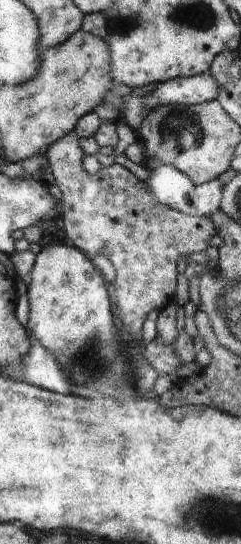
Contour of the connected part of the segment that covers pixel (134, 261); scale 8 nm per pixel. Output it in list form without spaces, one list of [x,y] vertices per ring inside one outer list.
[[[74,133],[56,142],[46,153],[49,169],[53,174],[55,183],[62,194],[62,214],[60,226],[66,235],[80,251],[88,255],[104,255],[112,263],[116,273],[114,281],[114,306],[119,322],[121,334],[125,340],[139,343],[143,334],[143,325],[151,311],[160,312],[165,307],[172,307],[180,277],[180,259],[184,255],[192,255],[205,251],[210,247],[210,239],[217,233],[213,220],[208,215],[196,216],[166,207],[148,191],[146,183],[138,180],[128,169],[113,163],[94,173],[86,172],[82,167],[83,152],[79,137]]]

